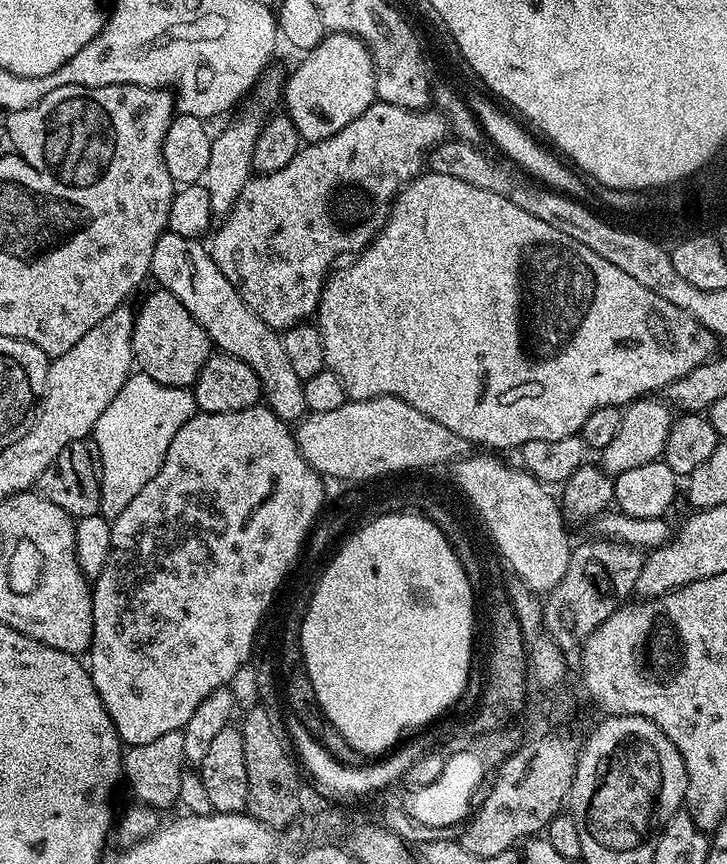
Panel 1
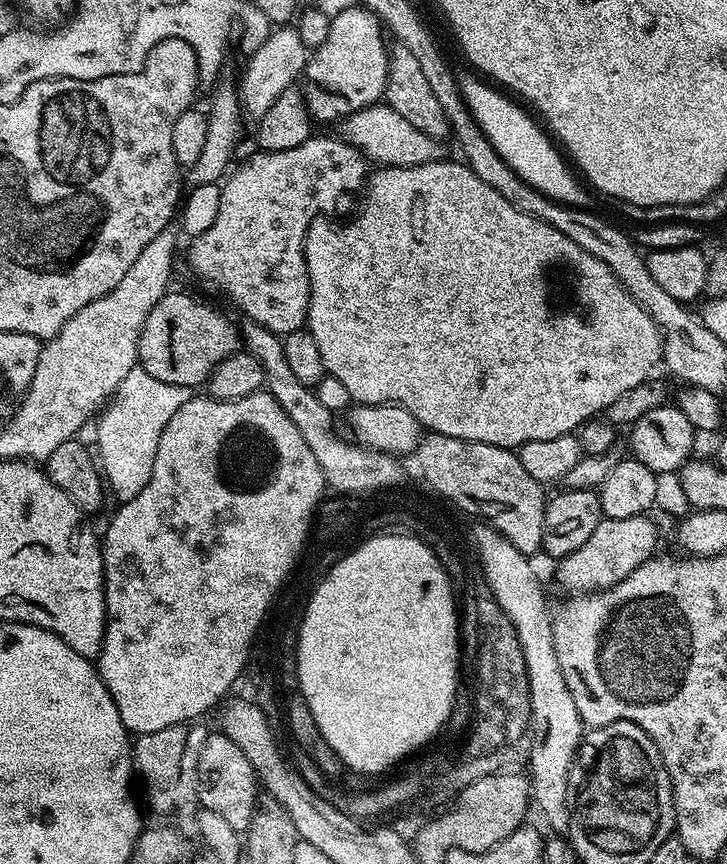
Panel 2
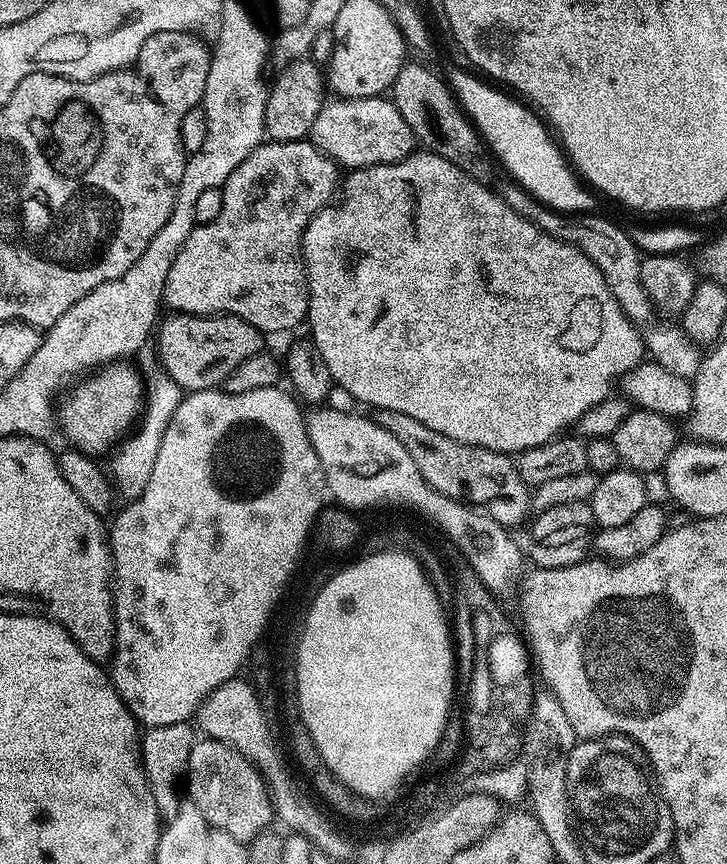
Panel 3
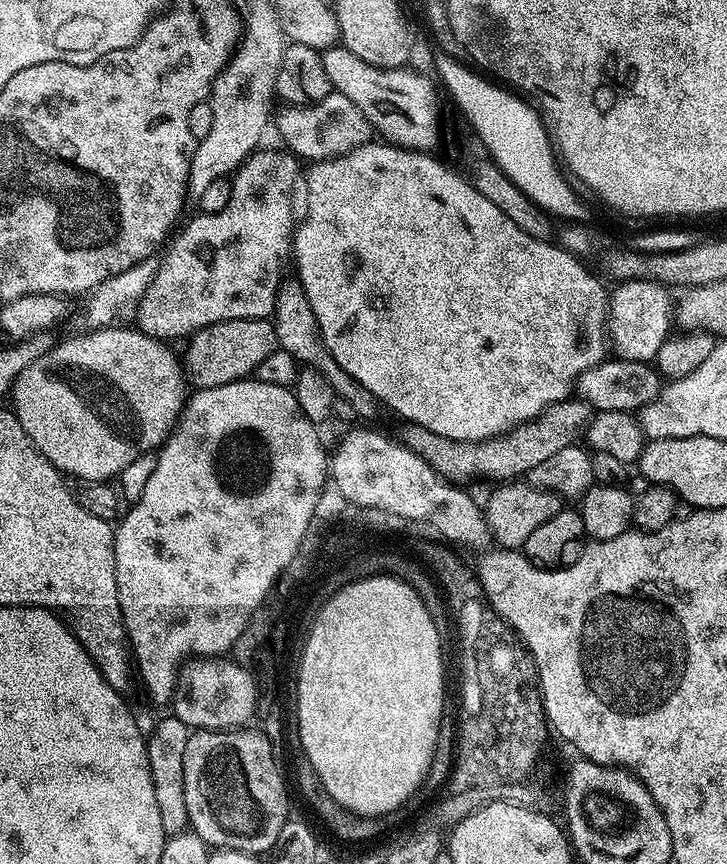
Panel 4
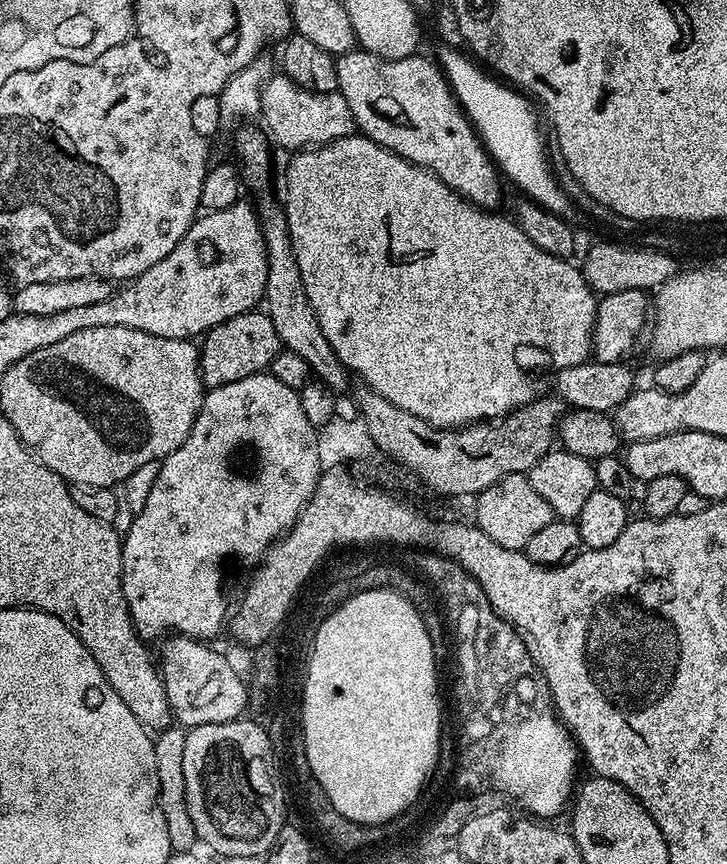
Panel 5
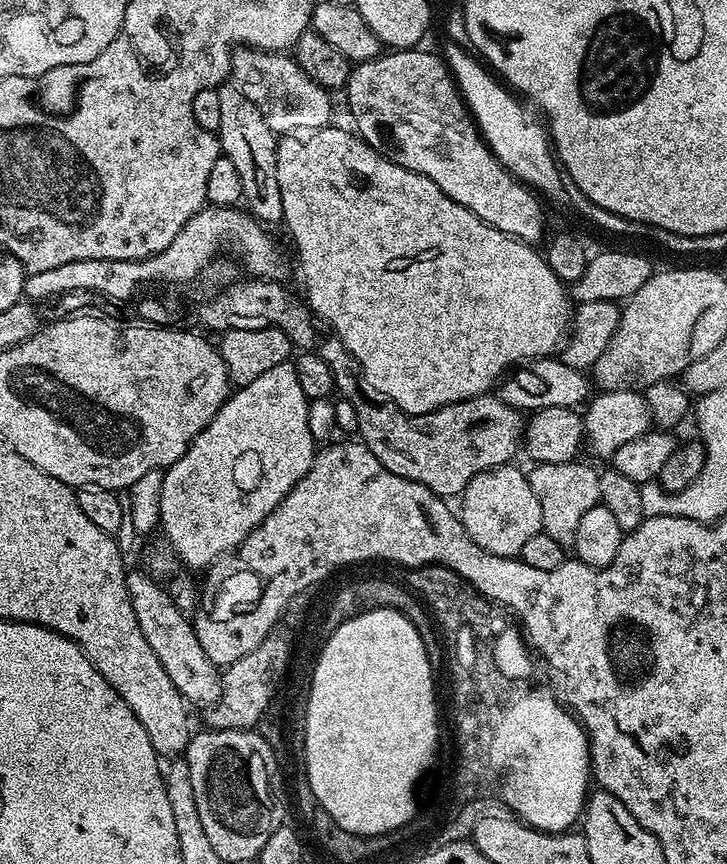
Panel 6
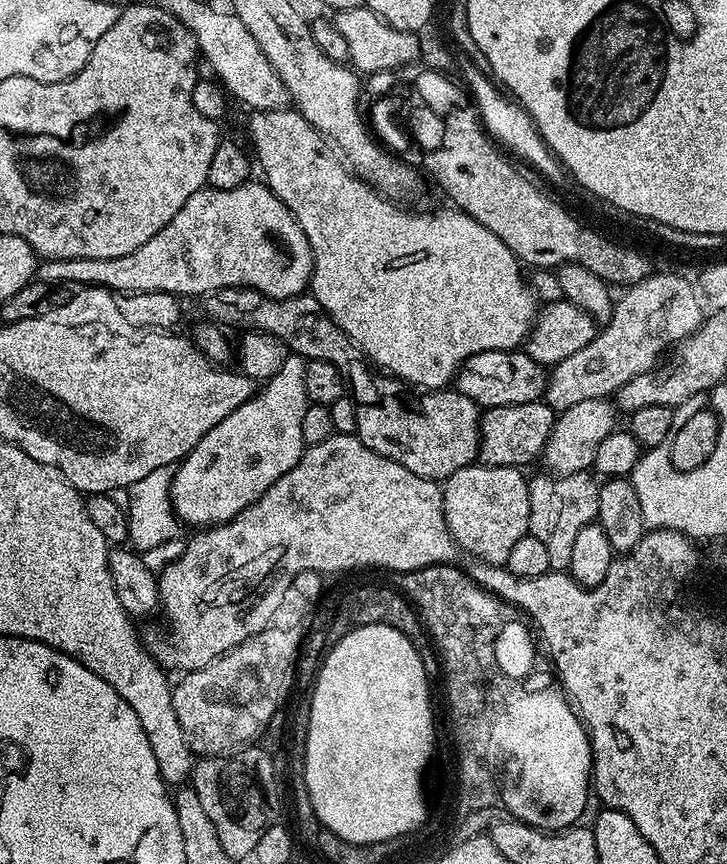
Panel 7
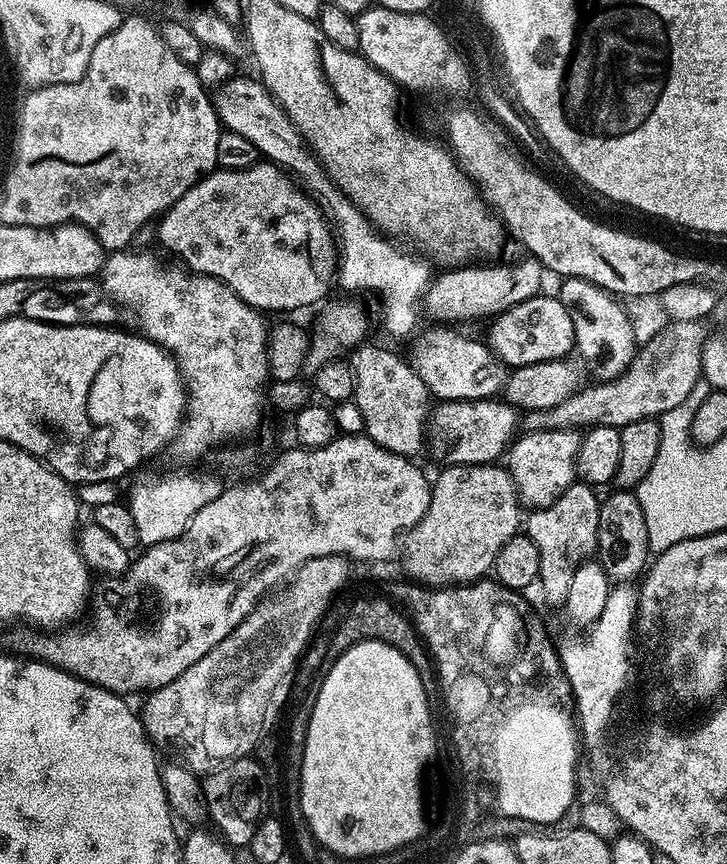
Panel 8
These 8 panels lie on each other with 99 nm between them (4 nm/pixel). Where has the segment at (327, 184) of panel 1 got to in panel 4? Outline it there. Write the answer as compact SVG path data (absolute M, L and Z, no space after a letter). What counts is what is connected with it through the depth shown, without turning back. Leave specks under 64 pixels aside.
M265 147L263 150L257 150L236 169L231 177L232 189L230 190L230 202L220 212L214 214L196 214L196 217L185 226L179 229L178 235L171 241L170 247L167 249L168 254L160 260L160 269L155 278L150 282L150 286L144 291L144 297L134 310L139 331L145 332L146 335L152 336L161 342L172 342L168 340L180 340L192 335L192 333L202 330L211 324L217 324L223 320L266 320L275 313L280 298L280 289L285 283L284 280L284 263L289 263L290 257L294 252L294 233L298 227L298 219L296 220L296 208L292 205L292 195L296 192L296 179L301 179L302 167L301 161L293 156L291 151L283 150L279 152L276 148Z

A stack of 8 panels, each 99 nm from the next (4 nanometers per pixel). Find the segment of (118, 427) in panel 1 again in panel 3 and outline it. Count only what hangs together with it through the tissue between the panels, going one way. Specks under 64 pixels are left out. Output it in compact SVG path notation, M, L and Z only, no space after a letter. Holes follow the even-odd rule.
M149 342L140 347L138 353L139 369L142 371L145 383L150 391L146 396L146 409L143 411L142 419L138 427L115 449L111 457L112 468L110 467L110 479L115 491L120 492L125 497L125 501L137 500L146 490L146 485L150 483L150 473L154 471L154 462L158 459L158 446L162 446L162 434L174 418L174 410L178 410L182 399L182 390L164 365L158 359L158 349L155 343ZM140 428L140 429L139 429ZM116 456L116 457L115 457Z

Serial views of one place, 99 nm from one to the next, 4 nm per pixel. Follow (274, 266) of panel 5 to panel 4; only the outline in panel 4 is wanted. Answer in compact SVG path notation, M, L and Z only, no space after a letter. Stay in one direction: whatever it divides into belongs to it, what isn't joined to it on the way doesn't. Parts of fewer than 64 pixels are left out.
M299 282L290 284L281 287L278 307L274 313L277 345L285 348L298 362L303 362L305 365L318 369L322 374L326 374L326 378L330 378L330 386L334 386L337 396L346 398L346 402L350 402L350 406L354 406L354 414L361 421L372 422L368 420L376 420L380 415L385 415L386 409L380 403L379 398L370 394L370 390L366 390L366 386L362 386L362 382L350 378L350 374L346 374L346 370L342 370L342 366L338 366L338 362L334 362L320 333L318 318L314 318L314 310L310 310L310 302L306 298L304 287Z

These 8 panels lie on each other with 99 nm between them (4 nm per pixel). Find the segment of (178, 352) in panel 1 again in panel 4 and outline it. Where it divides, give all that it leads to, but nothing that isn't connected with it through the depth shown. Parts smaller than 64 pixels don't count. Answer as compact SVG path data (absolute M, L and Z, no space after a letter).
M271 319L223 320L192 333L187 337L187 344L184 356L182 352L182 371L187 383L196 390L226 386L235 380L251 377L258 362L278 346L276 326Z

